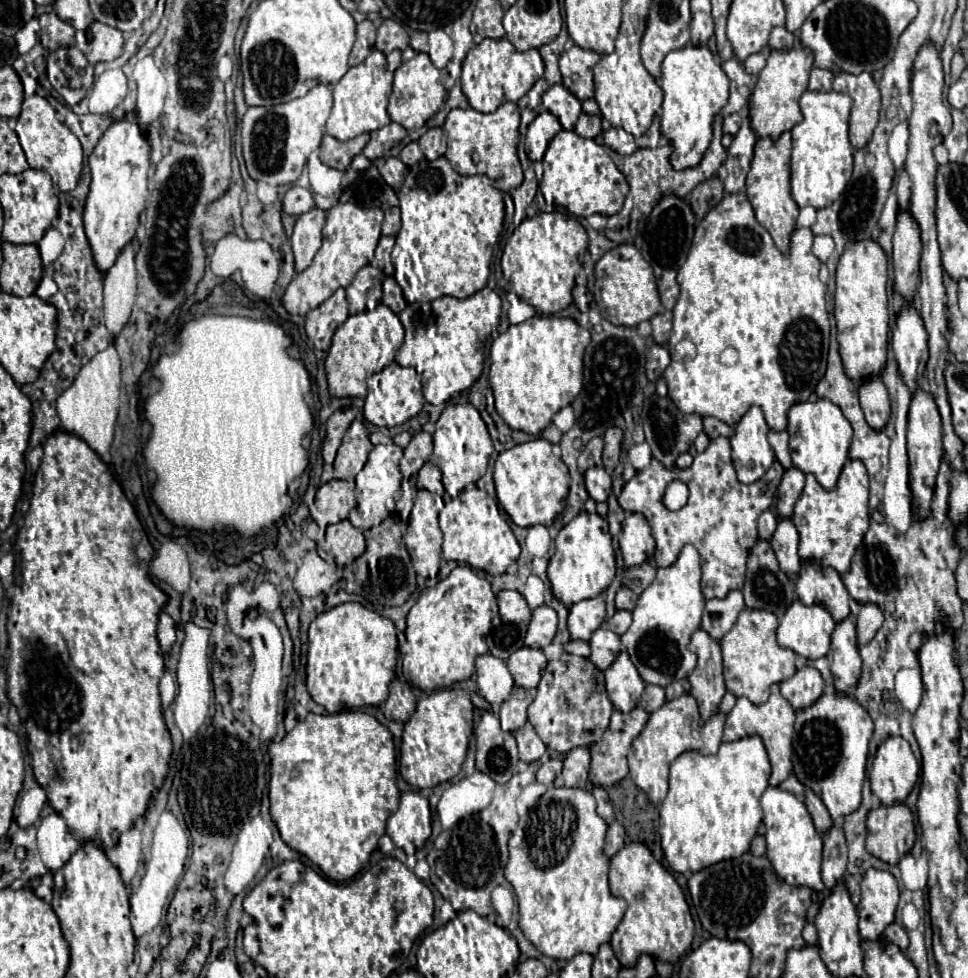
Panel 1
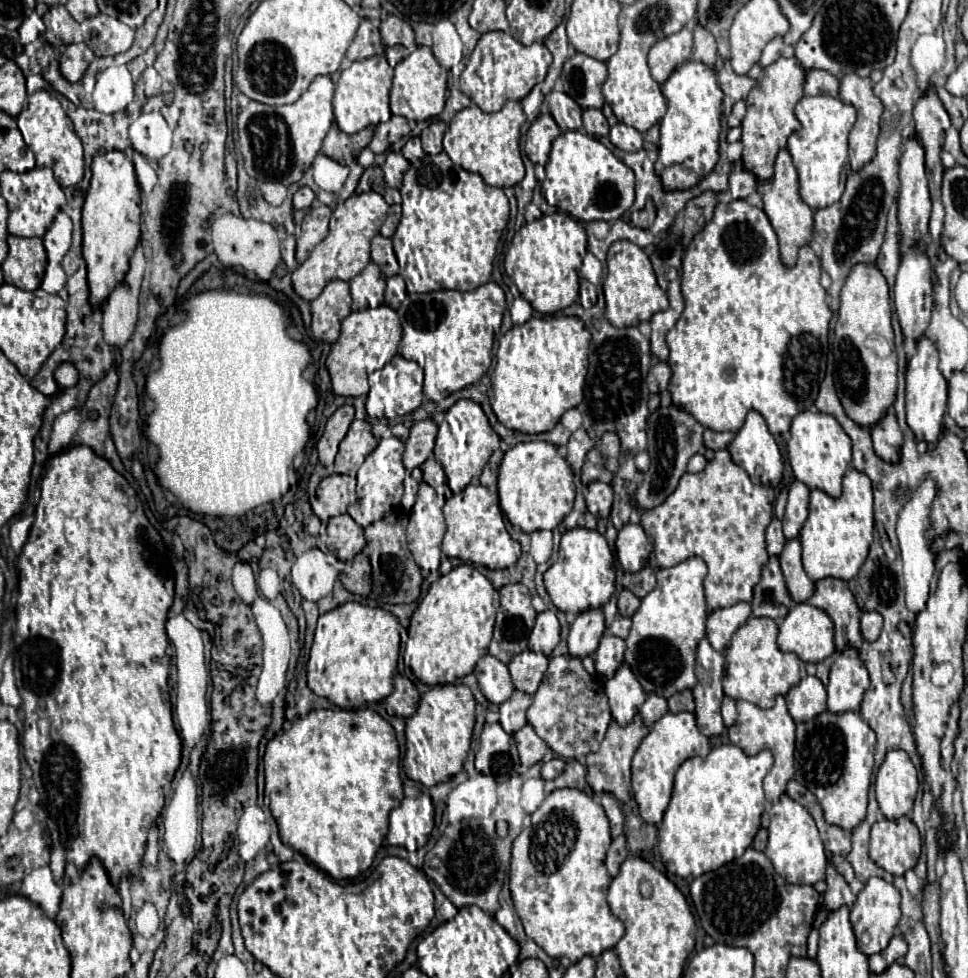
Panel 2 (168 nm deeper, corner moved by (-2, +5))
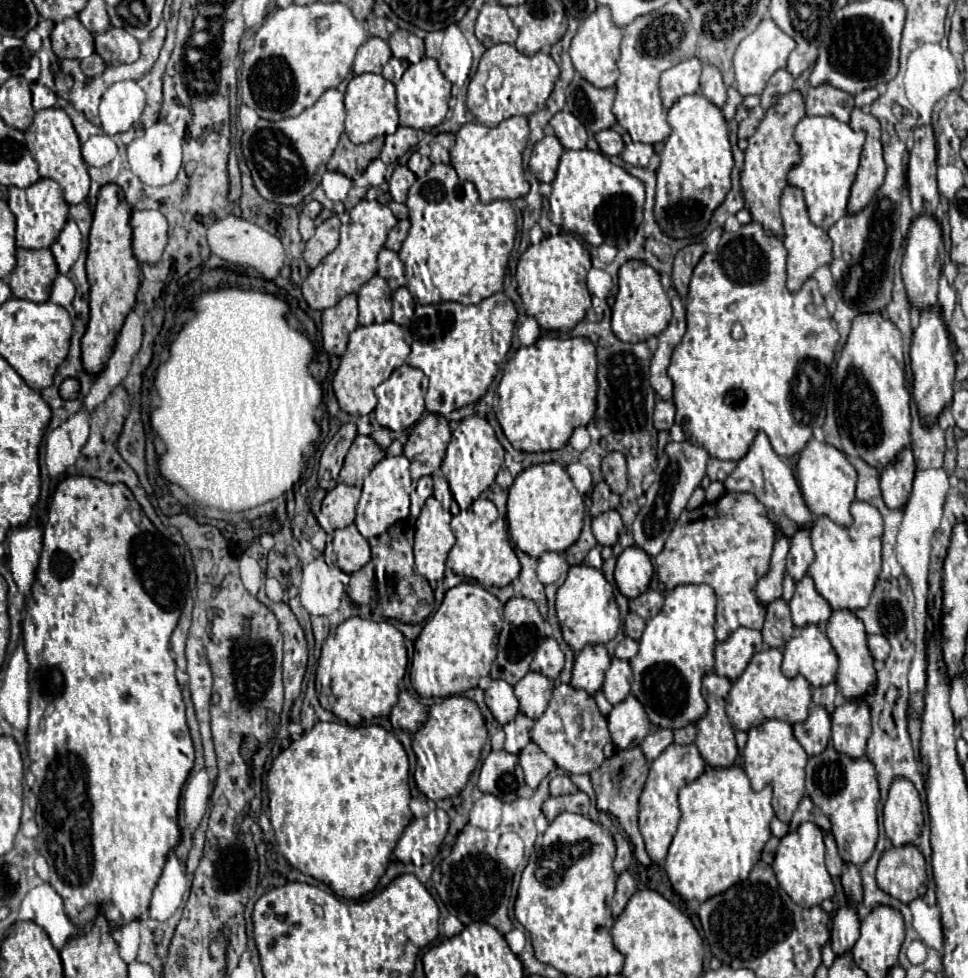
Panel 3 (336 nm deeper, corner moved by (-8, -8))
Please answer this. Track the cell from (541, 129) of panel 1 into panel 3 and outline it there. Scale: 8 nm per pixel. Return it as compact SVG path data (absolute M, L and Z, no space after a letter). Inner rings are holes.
M554 135L544 137L532 149L530 173L542 183L552 183L556 177L556 169L558 169L558 161L562 153L564 153L564 147Z

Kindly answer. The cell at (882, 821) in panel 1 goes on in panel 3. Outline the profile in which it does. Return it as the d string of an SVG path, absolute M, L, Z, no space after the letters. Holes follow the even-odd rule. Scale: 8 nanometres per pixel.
M914 845L892 847L880 857L876 881L884 893L908 905L926 895L926 861Z

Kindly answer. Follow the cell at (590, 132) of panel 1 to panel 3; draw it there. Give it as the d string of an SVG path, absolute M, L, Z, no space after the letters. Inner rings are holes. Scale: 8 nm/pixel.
M614 129L600 131L600 133L596 135L596 141L598 141L598 145L600 145L600 151L602 151L604 155L608 155L608 157L620 155L622 149L624 149L624 141L622 141L622 137L620 137Z

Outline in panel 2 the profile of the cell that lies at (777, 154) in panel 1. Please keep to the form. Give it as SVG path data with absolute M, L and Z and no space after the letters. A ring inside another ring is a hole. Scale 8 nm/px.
M782 148L778 152L776 164L774 164L774 176L770 180L758 182L758 194L762 196L762 204L764 204L762 210L766 212L770 224L776 230L776 236L778 236L778 242L780 242L782 262L786 266L794 266L800 246L810 242L810 230L812 230L814 220L812 220L812 210L798 196L798 174L796 174L796 166L792 162L792 156L786 148Z

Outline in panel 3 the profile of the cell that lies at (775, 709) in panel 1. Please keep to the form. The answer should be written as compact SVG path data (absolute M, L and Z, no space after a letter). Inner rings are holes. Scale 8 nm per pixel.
M766 721L760 727L748 731L748 743L744 747L744 771L752 783L754 791L764 789L766 785L772 787L772 807L776 817L782 823L790 823L792 813L796 811L800 799L804 797L804 767L808 755L796 741L792 733L792 725L784 721Z

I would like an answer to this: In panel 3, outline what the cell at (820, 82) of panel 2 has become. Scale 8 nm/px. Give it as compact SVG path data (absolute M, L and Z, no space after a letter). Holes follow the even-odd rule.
M818 85L808 89L806 115L832 115L842 123L848 123L852 109L854 97L832 85Z

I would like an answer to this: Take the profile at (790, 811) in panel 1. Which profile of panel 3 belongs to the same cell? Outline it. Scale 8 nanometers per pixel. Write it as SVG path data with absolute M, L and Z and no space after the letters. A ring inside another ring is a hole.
M802 823L796 831L782 837L782 841L778 845L778 851L776 851L776 857L772 863L772 871L774 871L780 887L800 907L814 907L814 905L820 905L824 899L834 897L834 883L832 883L830 873L826 871L824 853L826 853L826 849L824 849L824 841L822 841L822 829L816 827L814 823Z

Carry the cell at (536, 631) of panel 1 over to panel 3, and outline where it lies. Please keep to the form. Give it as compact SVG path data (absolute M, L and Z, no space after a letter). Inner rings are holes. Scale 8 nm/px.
M548 637L548 639L538 647L530 669L536 671L536 673L542 673L542 675L546 675L548 679L554 681L554 679L558 679L562 667L564 667L564 655L562 655L556 639Z

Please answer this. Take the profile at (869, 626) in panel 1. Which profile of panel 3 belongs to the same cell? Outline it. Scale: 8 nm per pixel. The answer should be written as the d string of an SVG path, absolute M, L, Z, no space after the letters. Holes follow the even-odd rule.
M868 635L868 647L870 647L870 653L876 661L880 661L880 663L886 661L890 647L888 647L888 641L882 635Z

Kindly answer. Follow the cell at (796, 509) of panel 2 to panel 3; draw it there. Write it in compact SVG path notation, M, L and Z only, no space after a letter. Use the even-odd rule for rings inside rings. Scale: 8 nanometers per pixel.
M800 529L790 541L790 553L788 553L788 575L794 581L800 581L806 573L810 563L814 561L814 551L810 545L810 531Z

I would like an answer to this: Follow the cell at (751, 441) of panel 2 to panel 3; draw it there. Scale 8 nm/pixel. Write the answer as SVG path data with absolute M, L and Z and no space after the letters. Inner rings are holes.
M764 433L756 435L750 451L738 461L732 475L724 481L724 489L726 489L726 493L752 493L766 507L768 519L776 525L776 531L780 535L786 535L788 539L792 539L792 535L796 531L812 529L812 525L814 525L814 517L804 503L804 497L800 493L792 467L786 465L774 453L774 449Z

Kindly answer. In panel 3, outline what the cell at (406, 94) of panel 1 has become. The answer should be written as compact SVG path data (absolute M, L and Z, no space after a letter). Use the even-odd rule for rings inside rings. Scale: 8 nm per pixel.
M430 57L420 59L418 63L410 65L402 79L396 83L398 93L398 113L400 113L400 125L430 131L432 127L440 125L446 119L448 113L448 101L450 101L450 81L442 75L438 69L438 63Z

